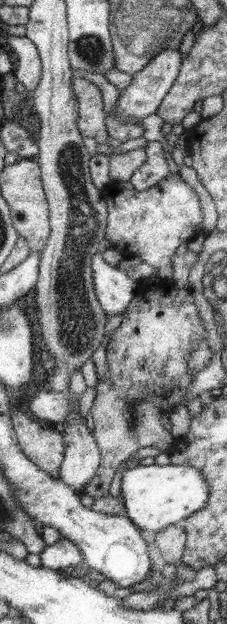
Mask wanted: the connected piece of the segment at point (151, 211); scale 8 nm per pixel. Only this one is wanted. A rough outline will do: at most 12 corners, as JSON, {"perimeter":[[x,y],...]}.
{"perimeter":[[179,174],[150,190],[111,181],[106,239],[171,279],[173,256],[203,232]]}

